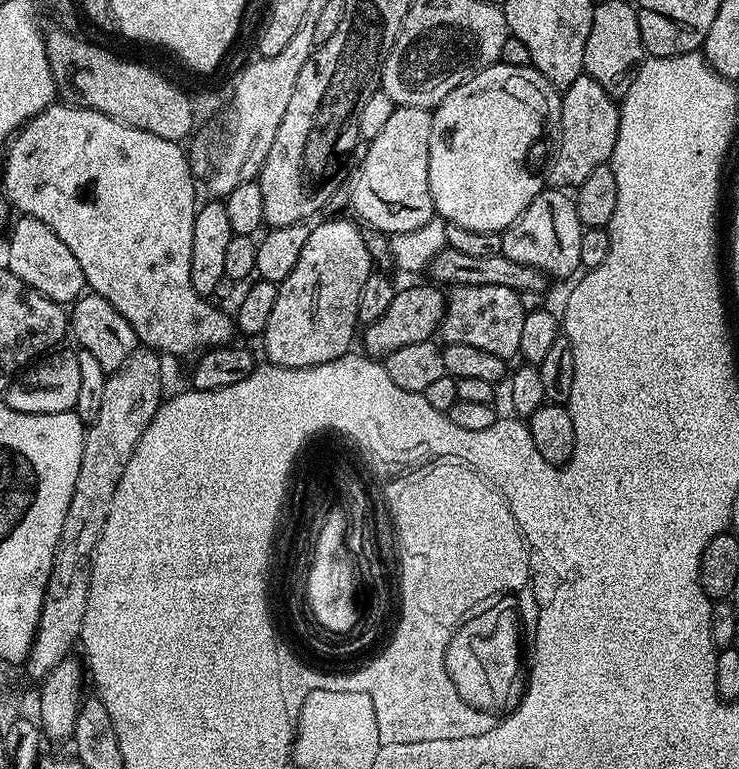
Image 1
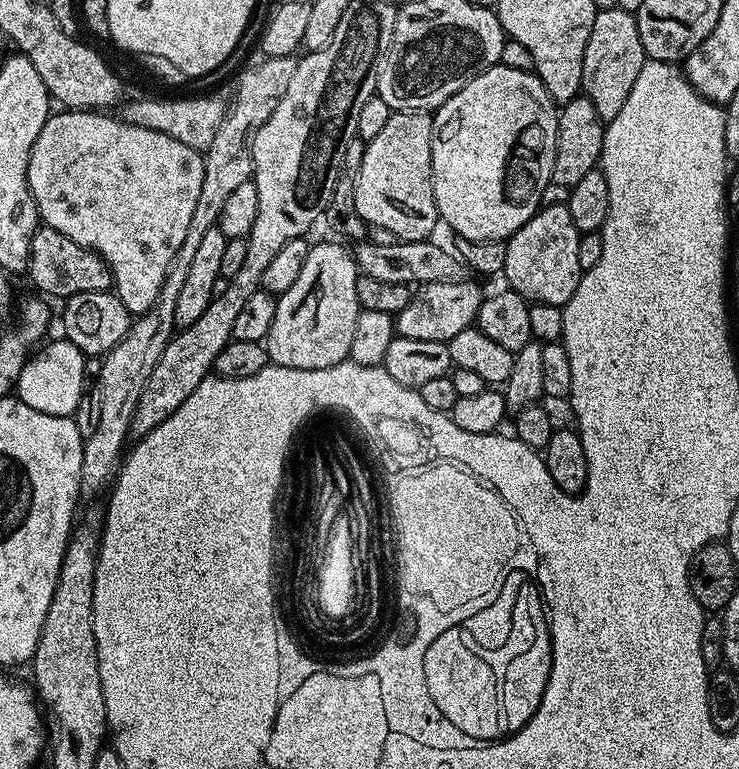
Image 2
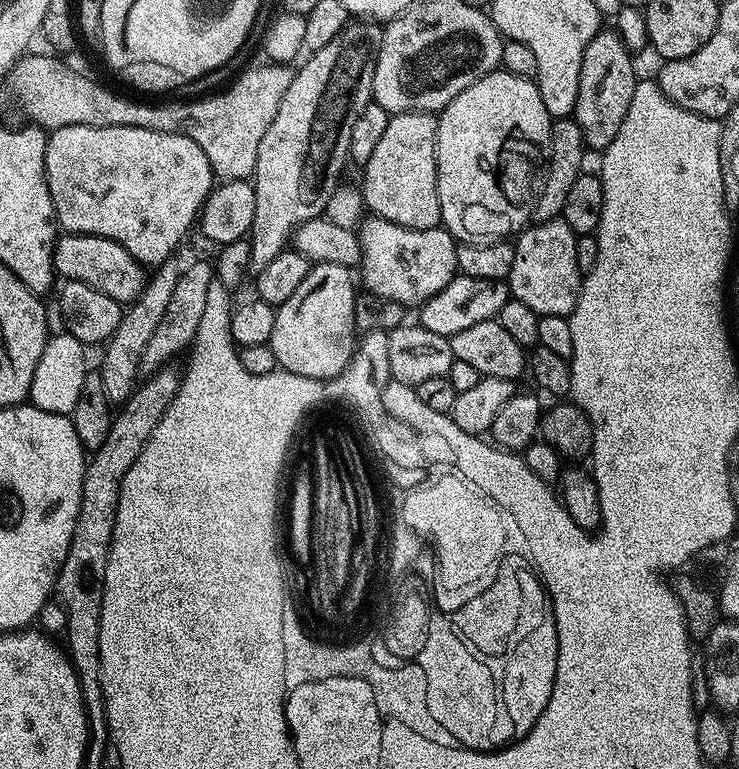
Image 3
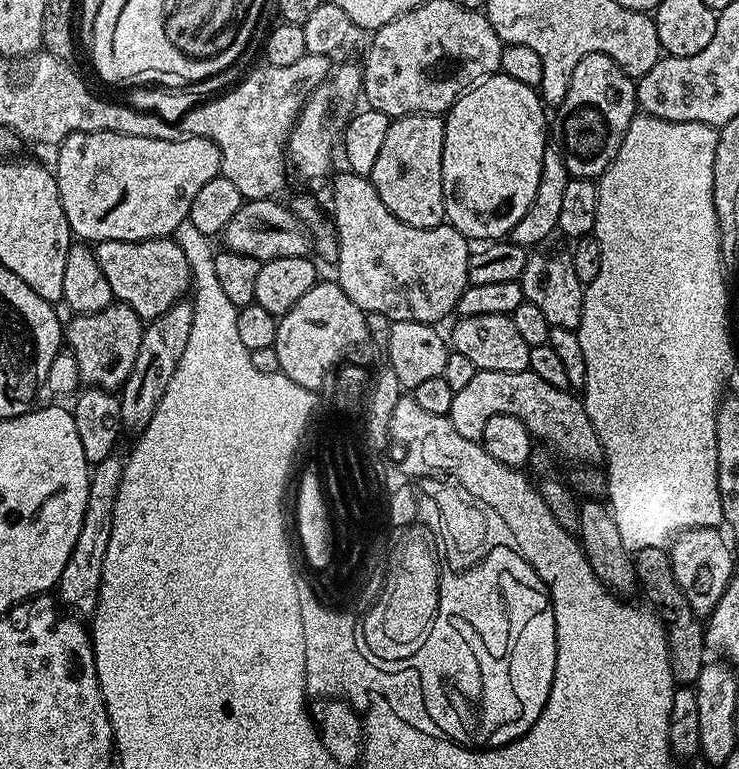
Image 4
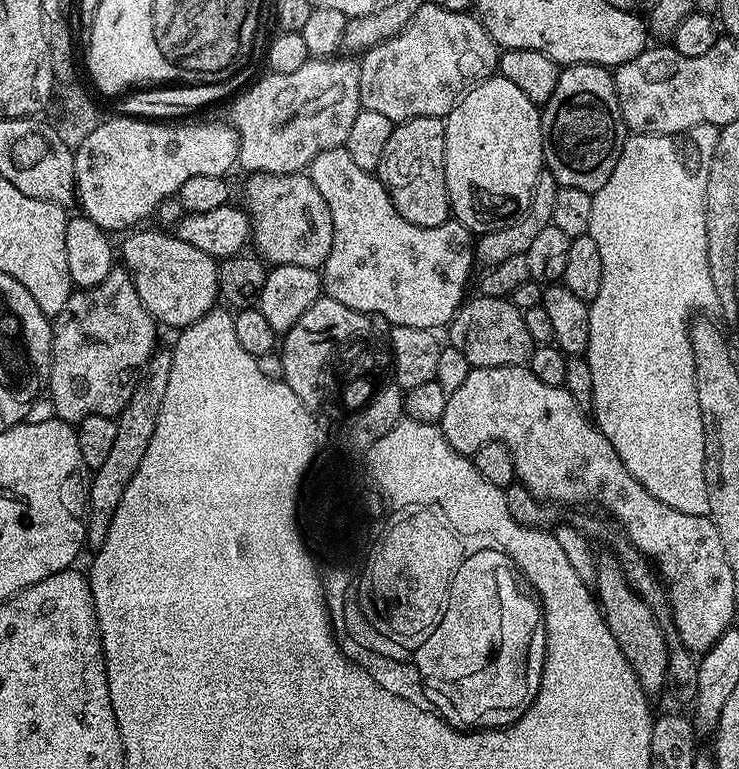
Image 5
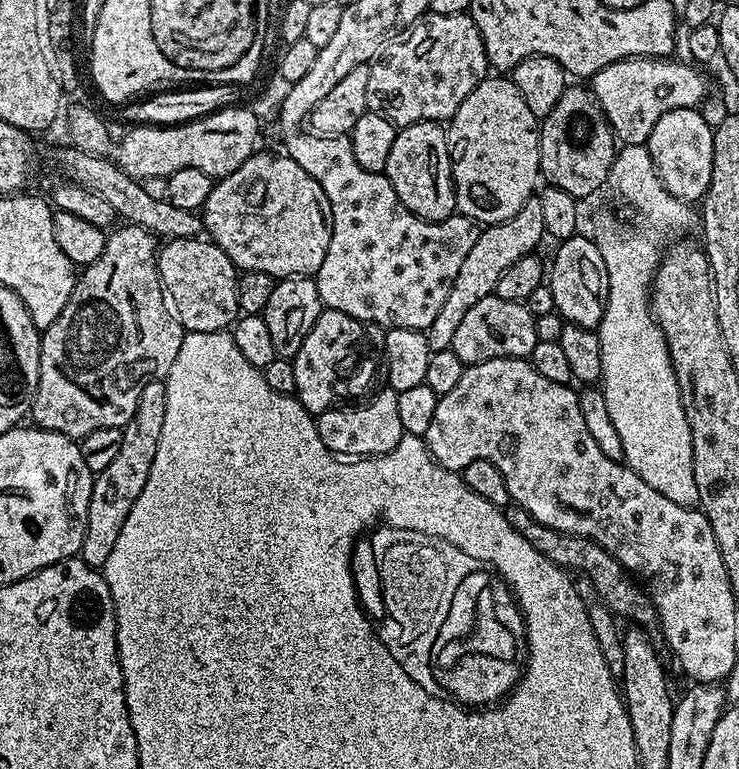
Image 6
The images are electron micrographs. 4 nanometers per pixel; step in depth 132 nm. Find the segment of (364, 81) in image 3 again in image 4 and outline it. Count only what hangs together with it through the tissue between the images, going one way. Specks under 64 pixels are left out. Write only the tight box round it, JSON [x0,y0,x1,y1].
[286,63,364,180]

